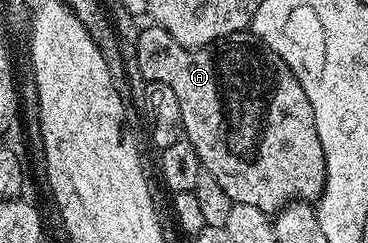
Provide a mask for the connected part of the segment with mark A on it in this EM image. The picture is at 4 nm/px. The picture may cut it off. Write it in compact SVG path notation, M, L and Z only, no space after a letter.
M149 26L134 43L134 63L139 73L154 83L150 85L172 89L180 104L183 136L196 149L201 170L216 177L216 185L228 193L231 204L256 205L273 216L288 203L317 200L326 188L326 162L312 107L289 67L246 33L229 35L208 47L185 47L163 27Z

